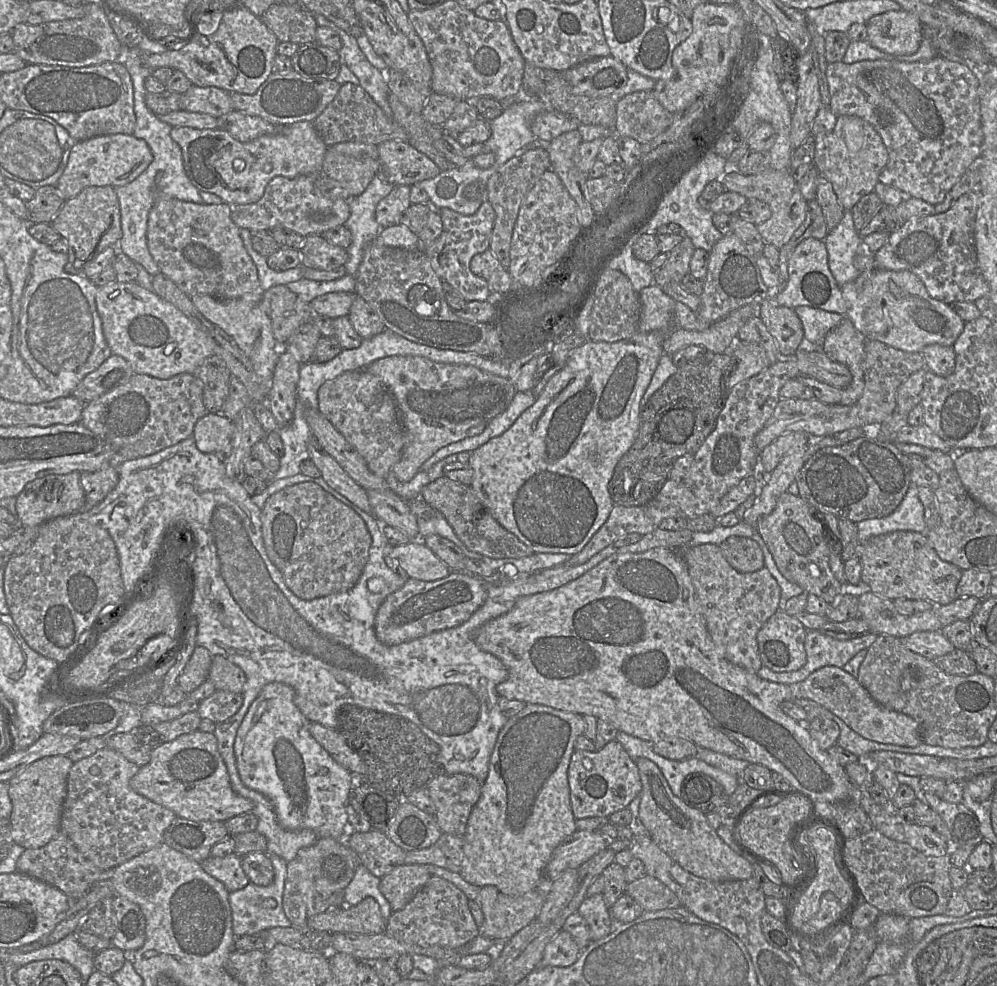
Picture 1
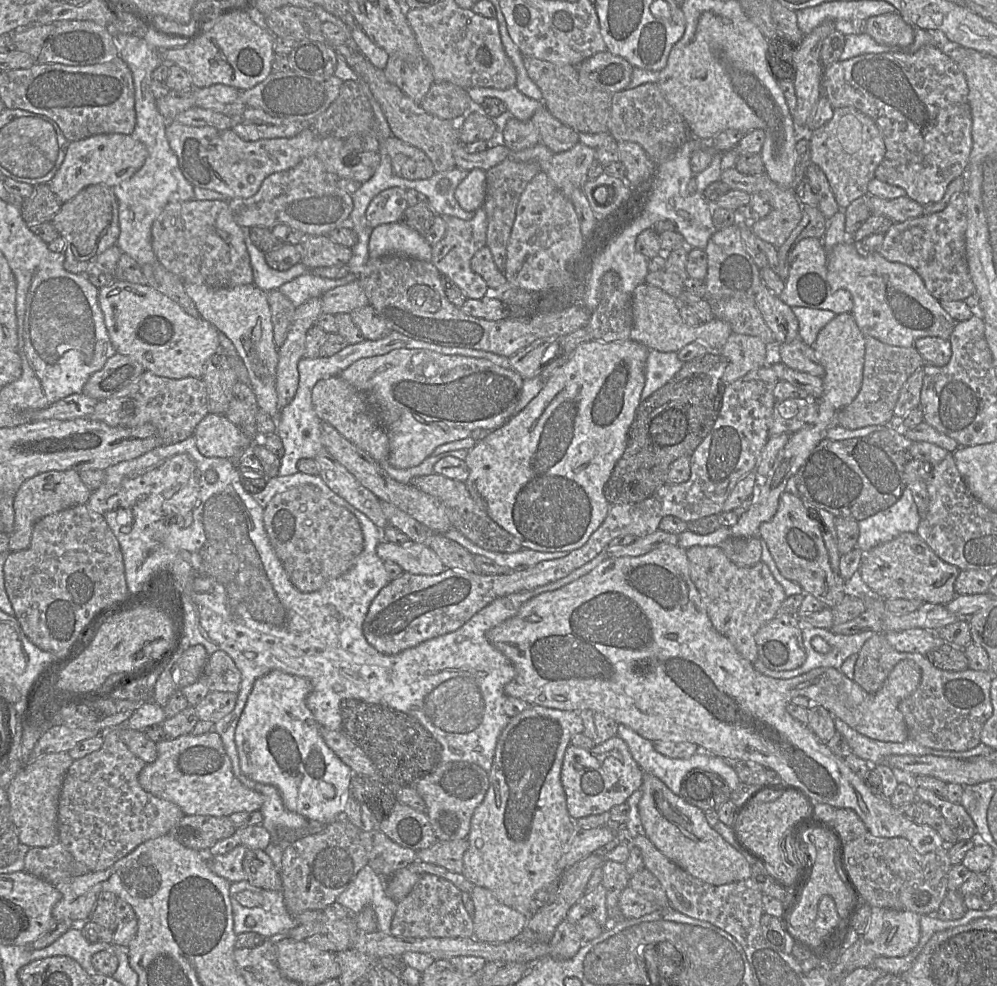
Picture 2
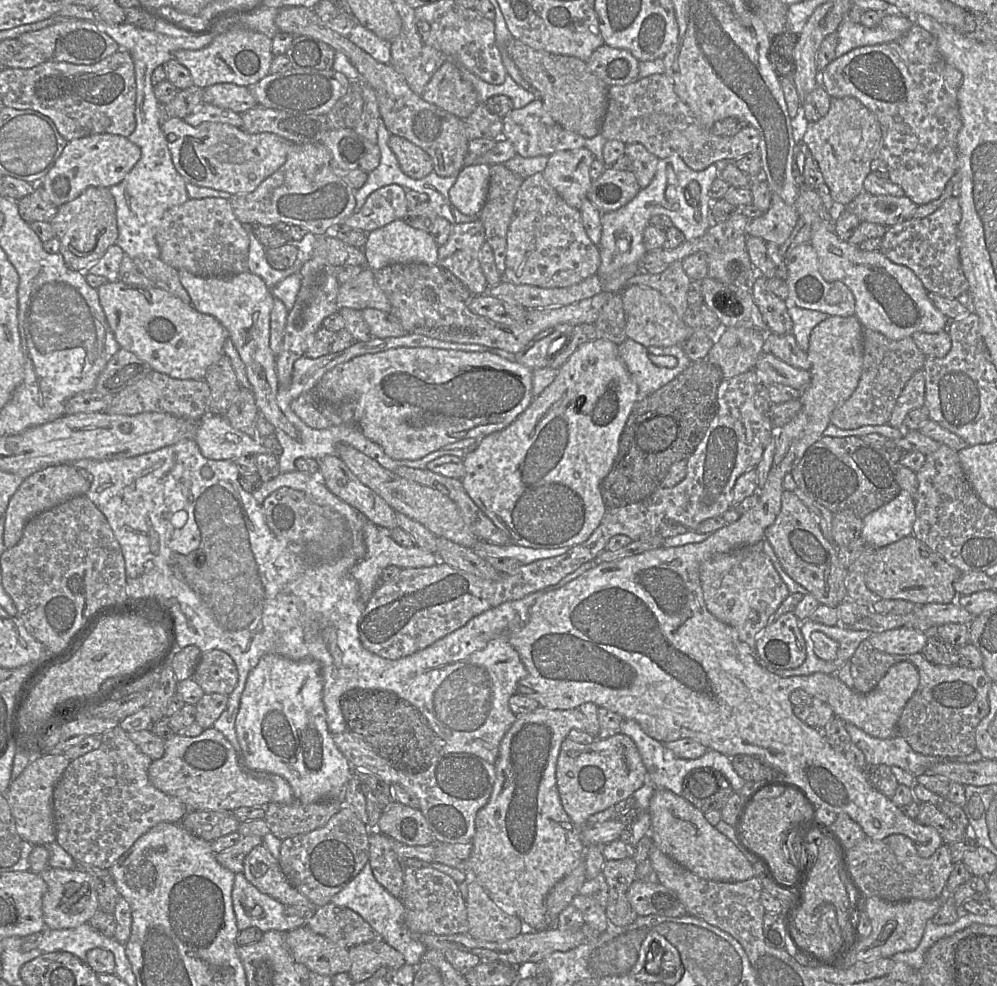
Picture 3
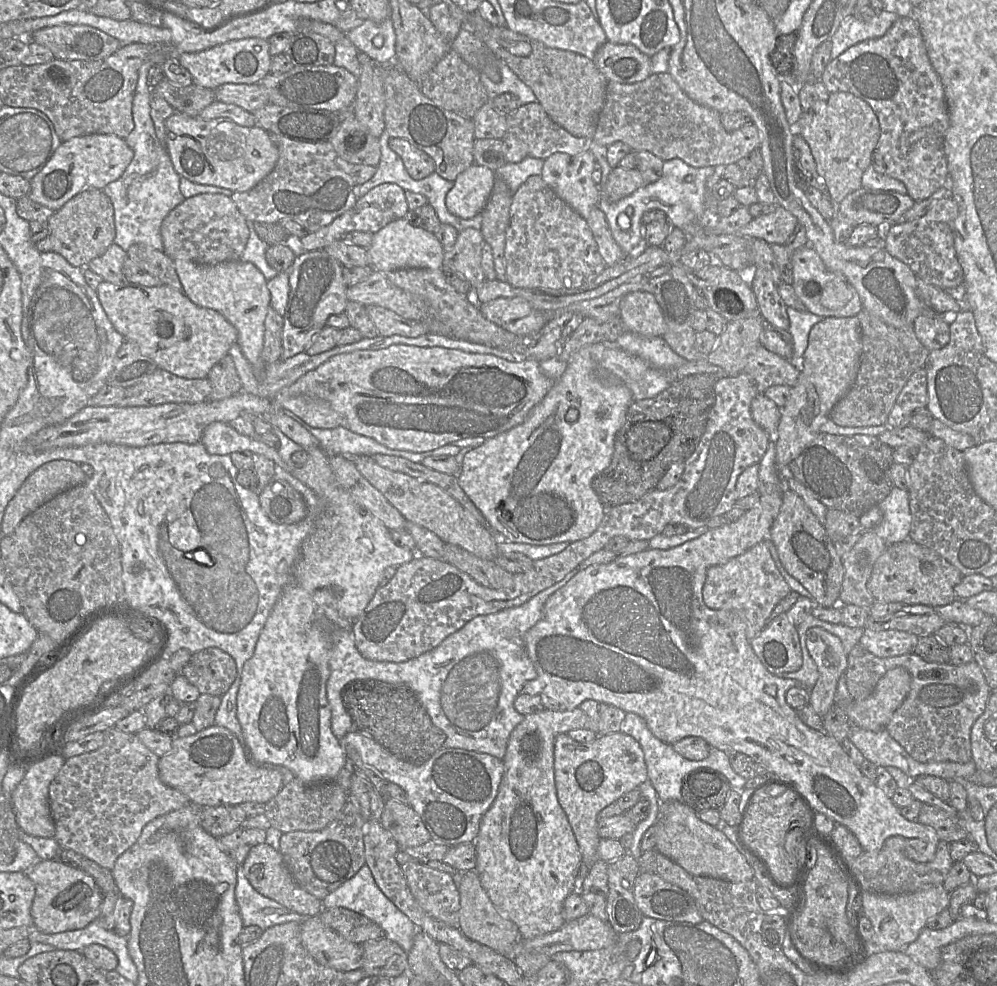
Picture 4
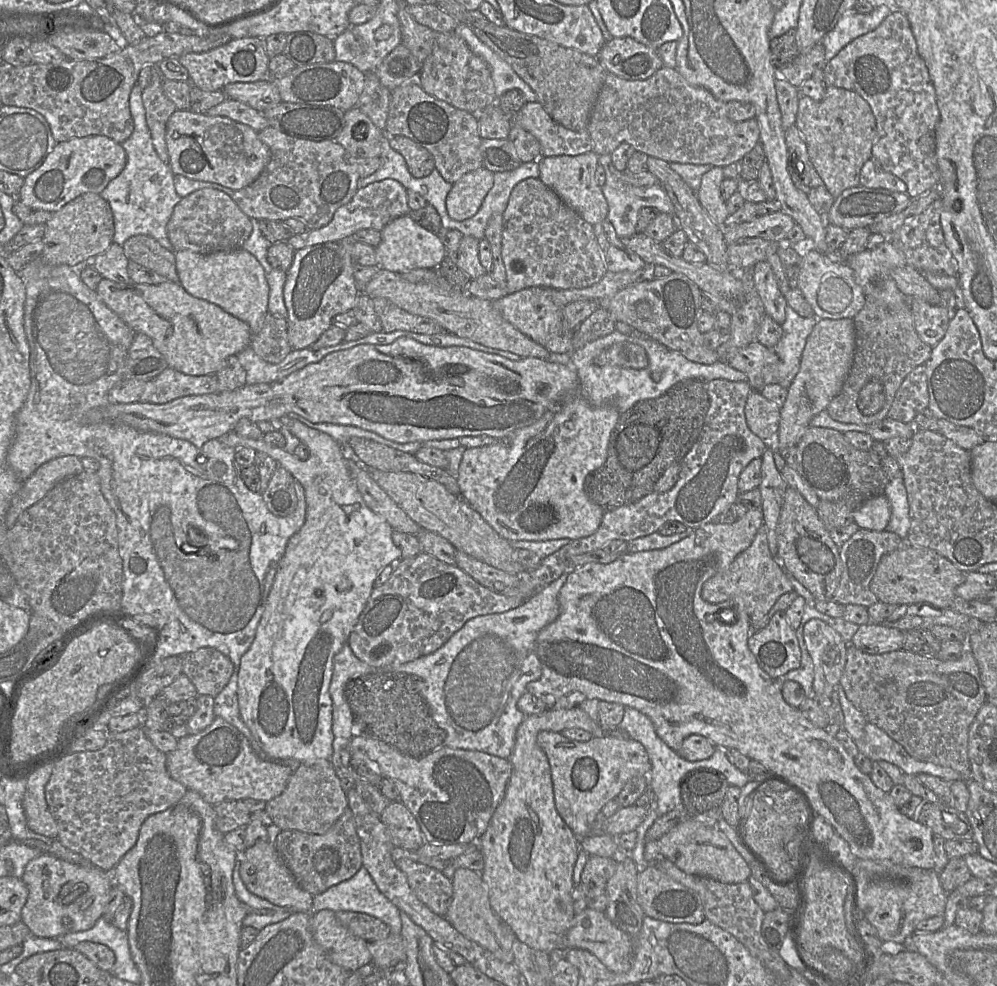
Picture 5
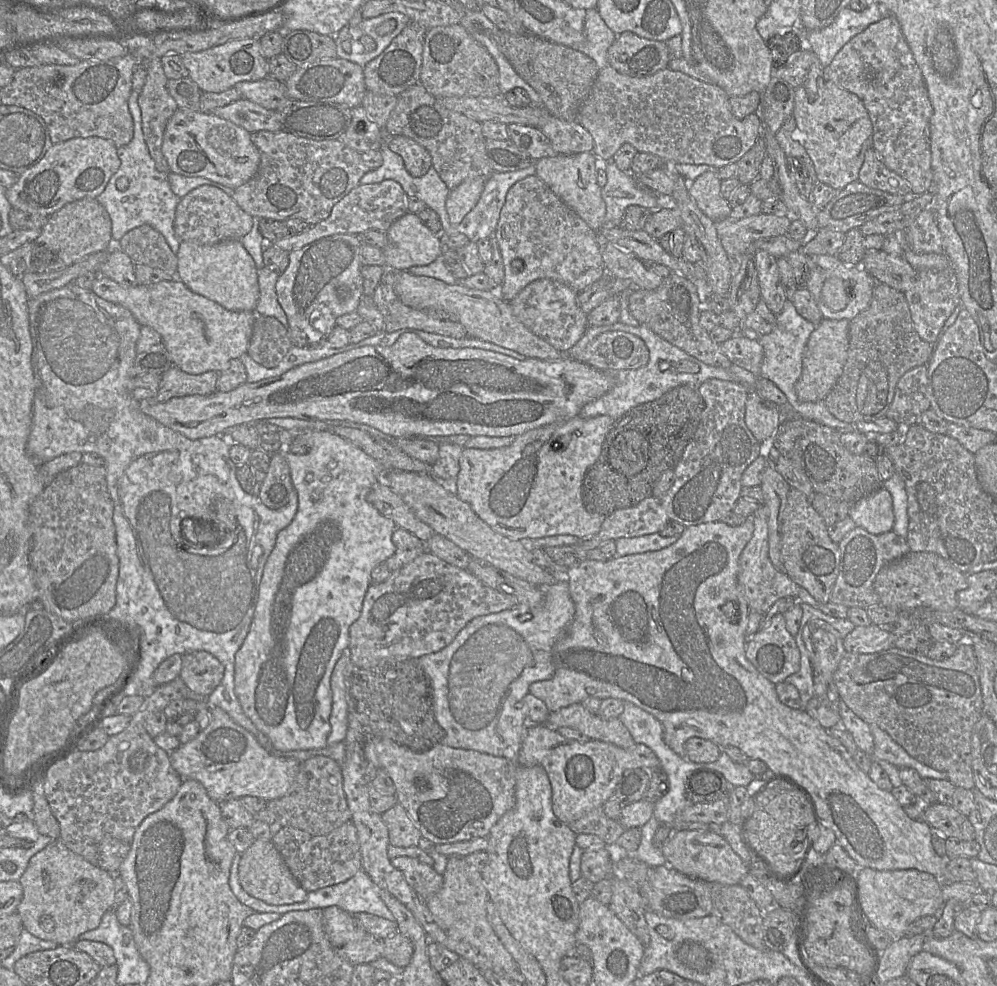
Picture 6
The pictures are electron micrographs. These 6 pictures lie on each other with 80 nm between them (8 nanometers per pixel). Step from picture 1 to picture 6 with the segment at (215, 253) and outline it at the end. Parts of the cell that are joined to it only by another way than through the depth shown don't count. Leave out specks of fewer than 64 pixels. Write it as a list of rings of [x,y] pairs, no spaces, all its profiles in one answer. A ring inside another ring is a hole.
[[[201,185],[179,199],[175,211],[174,231],[180,241],[211,245],[228,239],[241,239],[250,232],[253,217],[245,212],[225,191]]]

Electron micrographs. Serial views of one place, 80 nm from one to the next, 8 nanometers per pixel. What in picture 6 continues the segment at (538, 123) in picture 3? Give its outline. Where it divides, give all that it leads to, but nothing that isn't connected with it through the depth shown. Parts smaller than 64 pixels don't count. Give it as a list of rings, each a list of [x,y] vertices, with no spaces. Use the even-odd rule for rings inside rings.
[[[552,115],[542,116],[539,129],[550,140],[558,155],[593,152],[593,137],[577,121],[566,121]]]

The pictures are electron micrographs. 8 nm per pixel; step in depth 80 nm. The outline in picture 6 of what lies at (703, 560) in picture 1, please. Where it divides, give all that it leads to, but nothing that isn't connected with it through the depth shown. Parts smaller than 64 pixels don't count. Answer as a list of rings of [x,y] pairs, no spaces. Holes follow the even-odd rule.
[[[760,506],[751,518],[754,531],[739,558],[738,583],[748,601],[750,610],[765,614],[777,600],[784,597],[797,598],[800,586],[795,584],[783,569],[775,568],[769,559],[768,519],[765,506]]]

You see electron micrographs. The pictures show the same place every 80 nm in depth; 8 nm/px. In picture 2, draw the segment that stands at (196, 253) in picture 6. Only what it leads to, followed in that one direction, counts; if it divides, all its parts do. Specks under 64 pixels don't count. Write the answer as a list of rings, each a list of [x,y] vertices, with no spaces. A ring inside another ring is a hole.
[[[183,282],[183,285],[195,303],[200,317],[210,322],[218,332],[224,333],[233,343],[247,368],[249,385],[255,394],[259,409],[278,422],[280,414],[276,391],[278,347],[274,342],[268,292],[261,290],[254,283],[233,288],[213,288],[189,282]]]

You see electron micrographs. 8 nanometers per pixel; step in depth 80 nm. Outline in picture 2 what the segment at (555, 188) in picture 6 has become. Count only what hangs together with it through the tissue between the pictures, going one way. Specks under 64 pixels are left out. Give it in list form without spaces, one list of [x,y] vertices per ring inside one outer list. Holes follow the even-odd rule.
[[[582,143],[553,155],[547,165],[547,175],[554,185],[570,199],[572,192],[588,180],[587,172],[595,159],[596,150]]]

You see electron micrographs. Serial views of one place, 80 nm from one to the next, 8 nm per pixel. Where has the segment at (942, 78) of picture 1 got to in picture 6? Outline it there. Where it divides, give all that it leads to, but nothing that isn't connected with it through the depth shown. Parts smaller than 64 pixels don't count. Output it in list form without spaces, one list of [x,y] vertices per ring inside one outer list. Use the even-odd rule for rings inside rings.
[[[887,15],[851,38],[825,67],[824,80],[855,94],[863,102],[872,123],[872,148],[885,166],[906,180],[915,195],[920,196],[932,189],[930,119],[933,109],[923,75],[898,20],[893,15]]]

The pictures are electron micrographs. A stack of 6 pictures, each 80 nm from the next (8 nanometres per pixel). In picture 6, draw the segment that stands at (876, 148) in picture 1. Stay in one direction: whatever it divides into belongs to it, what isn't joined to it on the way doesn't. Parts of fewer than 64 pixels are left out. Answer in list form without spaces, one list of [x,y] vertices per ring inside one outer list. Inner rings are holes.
[[[825,81],[817,97],[810,99],[801,85],[795,88],[793,117],[796,133],[802,135],[802,144],[820,182],[842,190],[858,180],[865,153],[872,147],[873,131],[869,114],[858,96],[831,81]]]

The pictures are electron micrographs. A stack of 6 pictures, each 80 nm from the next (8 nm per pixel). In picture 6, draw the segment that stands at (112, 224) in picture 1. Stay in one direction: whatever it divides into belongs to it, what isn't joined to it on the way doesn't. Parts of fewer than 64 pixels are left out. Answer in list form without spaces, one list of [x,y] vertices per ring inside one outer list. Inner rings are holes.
[[[85,197],[67,203],[48,217],[40,235],[33,242],[29,271],[46,273],[68,267],[82,258],[113,246],[111,218],[95,198]]]

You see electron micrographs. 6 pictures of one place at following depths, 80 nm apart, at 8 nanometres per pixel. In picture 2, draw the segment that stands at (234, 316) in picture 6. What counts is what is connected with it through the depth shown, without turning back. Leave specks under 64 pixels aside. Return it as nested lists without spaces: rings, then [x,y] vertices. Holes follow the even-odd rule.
[[[115,279],[99,288],[98,303],[116,352],[131,356],[145,371],[157,376],[202,378],[206,363],[220,351],[218,330],[210,322],[189,315],[176,302],[147,283]]]

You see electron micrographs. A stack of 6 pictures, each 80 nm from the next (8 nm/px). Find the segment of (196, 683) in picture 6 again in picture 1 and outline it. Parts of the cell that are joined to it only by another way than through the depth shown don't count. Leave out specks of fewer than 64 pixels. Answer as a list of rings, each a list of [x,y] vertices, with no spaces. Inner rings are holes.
[[[215,655],[212,656],[211,659],[211,666],[209,670],[208,679],[210,679],[214,683],[216,690],[224,690],[236,694],[242,694],[244,684],[246,682],[246,675],[240,667],[233,664],[225,657]]]

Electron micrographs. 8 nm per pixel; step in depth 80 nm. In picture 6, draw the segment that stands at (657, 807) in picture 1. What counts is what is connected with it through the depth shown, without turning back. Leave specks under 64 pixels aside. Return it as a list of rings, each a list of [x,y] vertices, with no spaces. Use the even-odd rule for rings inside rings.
[[[710,830],[676,831],[661,848],[667,865],[690,878],[723,885],[737,885],[749,873],[748,866],[733,851],[729,843],[719,834]]]

